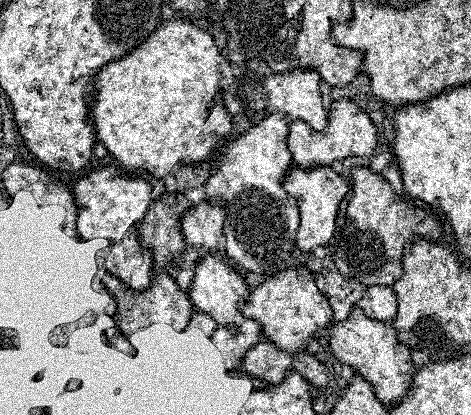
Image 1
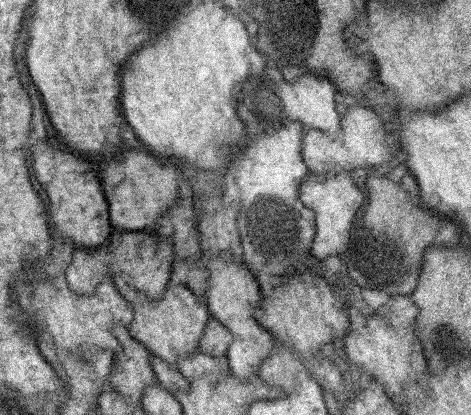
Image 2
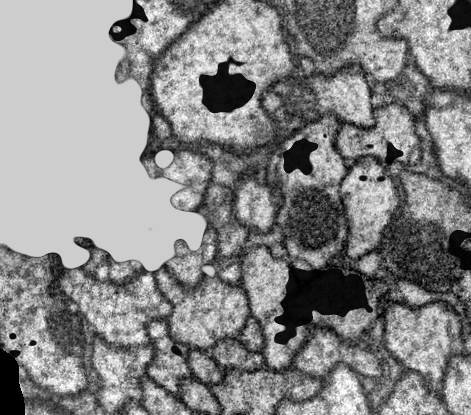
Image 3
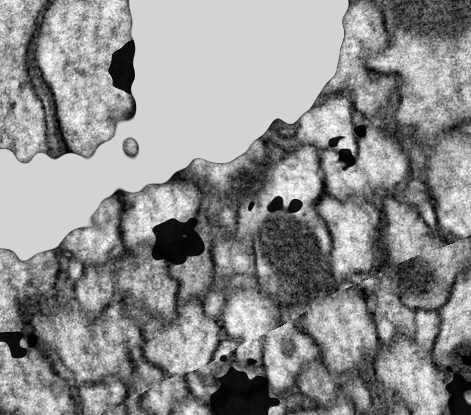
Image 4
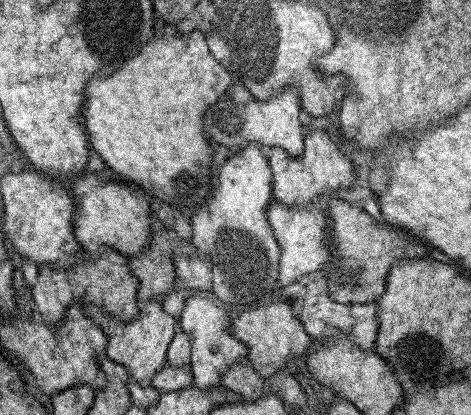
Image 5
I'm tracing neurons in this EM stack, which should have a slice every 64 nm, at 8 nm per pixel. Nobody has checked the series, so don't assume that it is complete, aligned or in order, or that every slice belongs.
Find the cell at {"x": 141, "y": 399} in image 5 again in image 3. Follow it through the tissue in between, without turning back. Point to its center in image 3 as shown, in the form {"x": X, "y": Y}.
{"x": 203, "y": 366}

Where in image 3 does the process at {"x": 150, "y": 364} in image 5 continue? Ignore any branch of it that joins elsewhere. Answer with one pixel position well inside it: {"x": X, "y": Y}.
{"x": 201, "y": 316}

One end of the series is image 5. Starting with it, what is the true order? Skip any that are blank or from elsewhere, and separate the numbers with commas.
5, 4, 1, 2, 3

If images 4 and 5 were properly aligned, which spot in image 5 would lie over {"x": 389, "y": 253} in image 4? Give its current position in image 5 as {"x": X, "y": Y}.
{"x": 336, "y": 248}

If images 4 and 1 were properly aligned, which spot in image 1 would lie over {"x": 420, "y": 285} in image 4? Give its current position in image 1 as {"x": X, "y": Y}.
{"x": 369, "y": 262}

